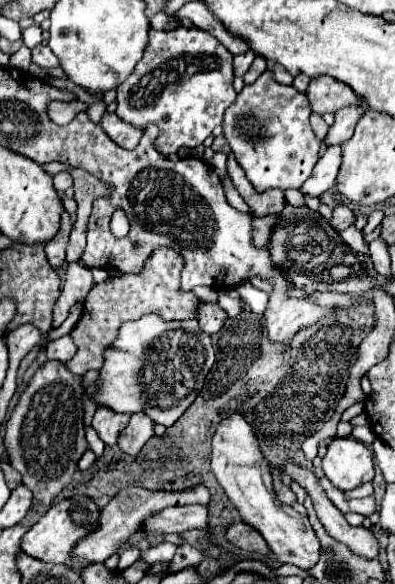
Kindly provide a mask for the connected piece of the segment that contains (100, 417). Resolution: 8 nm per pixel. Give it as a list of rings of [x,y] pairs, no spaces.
[[[99,405],[91,425],[99,433],[103,443],[117,445],[117,437],[121,435],[125,425],[129,423],[129,417],[131,415],[127,415],[127,413],[113,413],[113,409],[105,409],[105,407]]]

